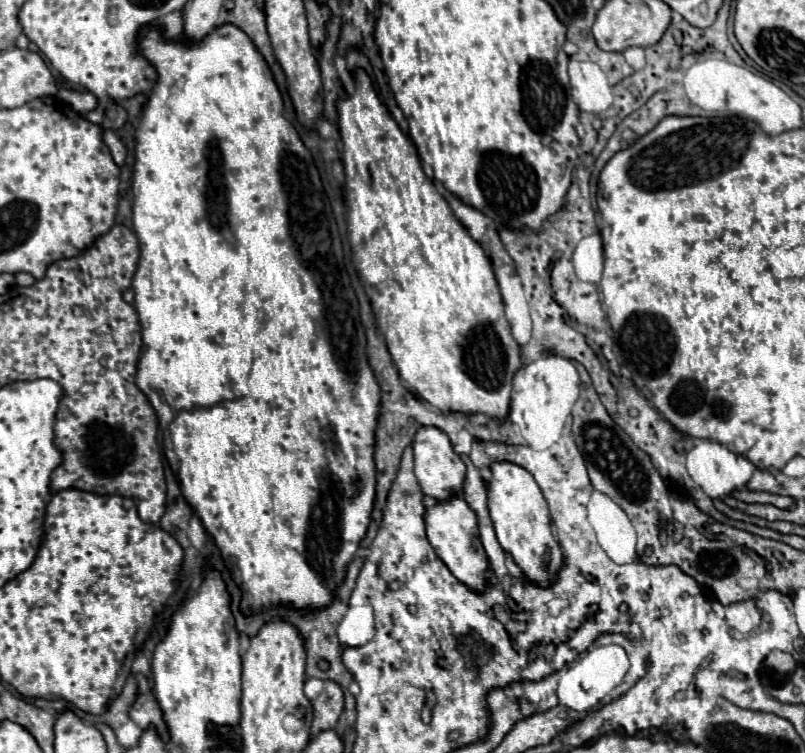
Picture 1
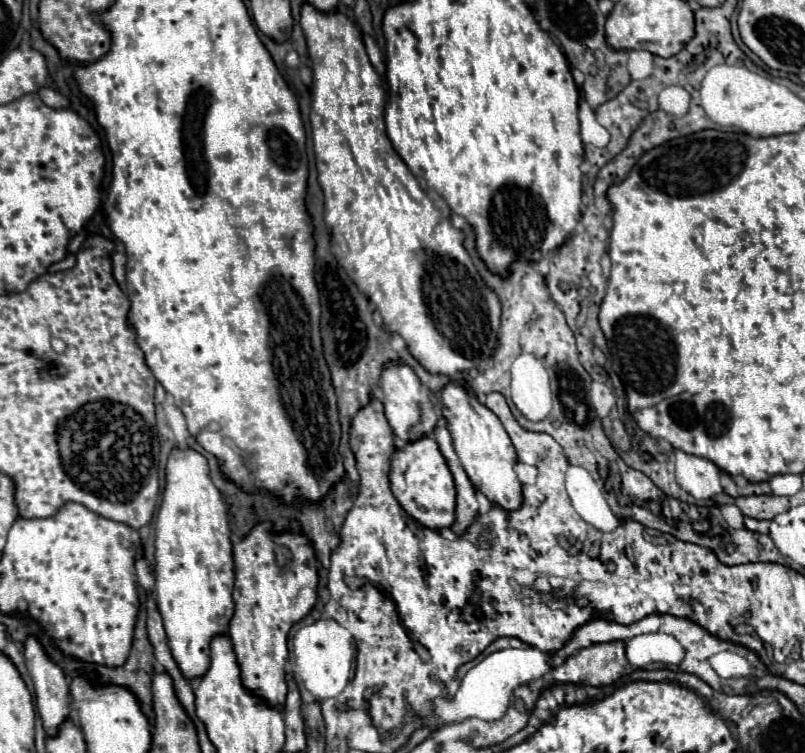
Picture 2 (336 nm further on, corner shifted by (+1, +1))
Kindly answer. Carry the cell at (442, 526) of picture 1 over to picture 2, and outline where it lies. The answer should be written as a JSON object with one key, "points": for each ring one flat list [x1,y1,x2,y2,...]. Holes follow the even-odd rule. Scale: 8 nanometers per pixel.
{"points":[[423,437,415,443,407,443,403,449,395,449,391,459,389,481,399,505,423,527,441,531,443,527,451,527,455,523,457,491,455,491,453,475,437,443,431,437]]}

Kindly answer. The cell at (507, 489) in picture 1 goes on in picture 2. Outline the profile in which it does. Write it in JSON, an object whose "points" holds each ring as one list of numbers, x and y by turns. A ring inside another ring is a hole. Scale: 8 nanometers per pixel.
{"points":[[451,381,443,393,441,393,441,405,443,405,443,415,449,423,449,431,453,437,455,451,461,459,463,469,467,471,471,483,475,485,477,491,481,491,493,505,505,509,505,511,517,511,523,505,523,491,521,483,515,473,515,463,517,463,517,453,515,447,511,445,509,435,505,433,499,417,489,411,485,405,477,401,473,391,465,387,463,383]]}

